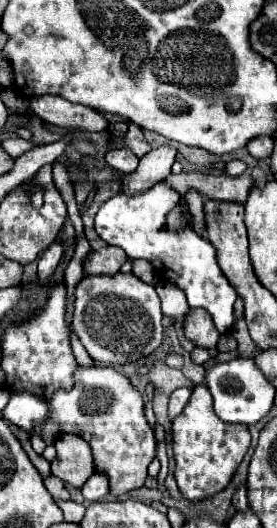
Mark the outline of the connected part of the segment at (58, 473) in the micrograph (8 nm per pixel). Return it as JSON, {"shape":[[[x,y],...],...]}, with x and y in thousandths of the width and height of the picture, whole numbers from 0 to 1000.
{"shape":[[[220,824],[199,850],[206,866],[184,873],[184,896],[256,922],[292,922],[343,892],[321,839],[285,824]]]}

